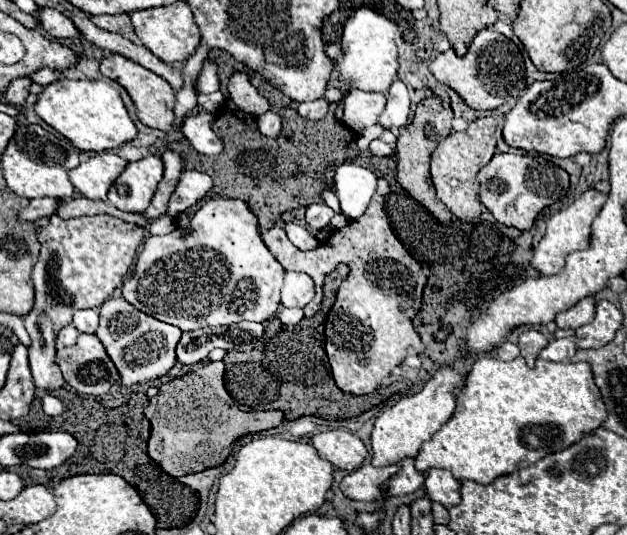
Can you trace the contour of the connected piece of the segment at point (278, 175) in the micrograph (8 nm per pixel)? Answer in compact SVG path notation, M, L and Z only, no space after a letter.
M228 99L228 107L224 107L212 129L224 143L224 151L216 157L200 155L186 145L184 137L170 141L168 147L178 151L184 159L184 169L200 169L214 179L214 189L210 197L236 197L242 199L252 213L256 213L260 229L270 229L272 215L282 215L284 211L308 207L312 203L322 203L324 191L324 173L330 165L344 163L356 159L360 153L356 147L356 133L352 129L344 129L344 123L334 117L334 107L322 121L308 121L298 117L298 113L290 107L284 107L282 117L282 133L276 139L264 137L258 131L256 117L236 111L234 103Z

